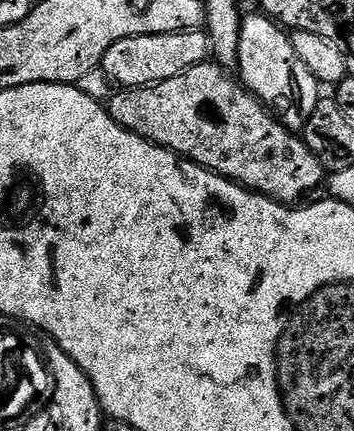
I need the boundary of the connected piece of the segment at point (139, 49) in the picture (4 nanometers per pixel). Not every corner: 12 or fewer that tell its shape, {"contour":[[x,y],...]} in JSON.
{"contour":[[203,29],[118,40],[102,69],[153,86],[209,61]]}

